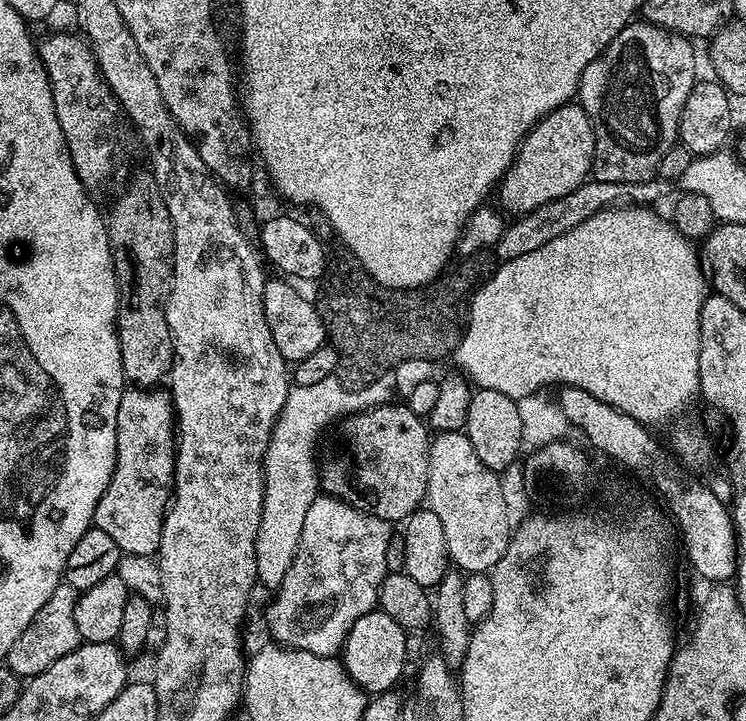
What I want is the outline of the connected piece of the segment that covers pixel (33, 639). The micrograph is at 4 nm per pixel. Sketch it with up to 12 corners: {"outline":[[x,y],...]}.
{"outline":[[61,582],[10,646],[6,667],[31,678],[82,641],[78,589]]}

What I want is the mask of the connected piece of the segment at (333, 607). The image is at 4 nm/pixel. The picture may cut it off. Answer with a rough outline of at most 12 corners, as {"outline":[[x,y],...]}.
{"outline":[[327,494],[268,608],[271,639],[335,657],[388,575],[387,520]]}

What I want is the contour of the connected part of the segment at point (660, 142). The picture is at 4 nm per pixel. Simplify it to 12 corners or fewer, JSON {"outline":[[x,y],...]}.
{"outline":[[633,22],[582,70],[591,175],[642,183],[677,143],[693,41]]}

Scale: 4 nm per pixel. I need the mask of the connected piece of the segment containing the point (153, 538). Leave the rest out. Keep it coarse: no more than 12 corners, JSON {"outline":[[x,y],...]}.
{"outline":[[125,387],[96,507],[125,556],[155,557],[176,473],[163,387]]}

